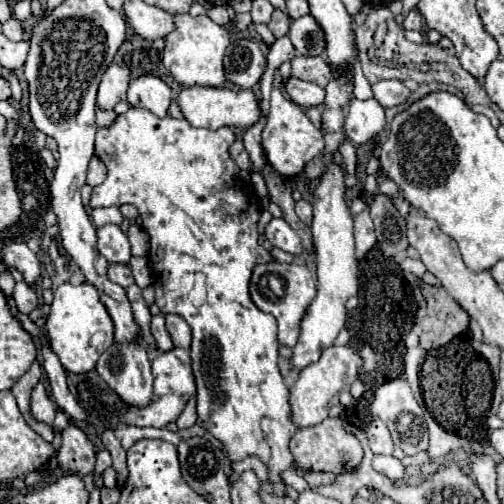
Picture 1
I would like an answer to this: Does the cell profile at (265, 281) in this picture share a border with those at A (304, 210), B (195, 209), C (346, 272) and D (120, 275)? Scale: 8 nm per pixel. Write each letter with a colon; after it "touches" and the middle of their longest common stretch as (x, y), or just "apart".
A: apart
B: touches (257, 306)
C: touches (306, 309)
D: apart

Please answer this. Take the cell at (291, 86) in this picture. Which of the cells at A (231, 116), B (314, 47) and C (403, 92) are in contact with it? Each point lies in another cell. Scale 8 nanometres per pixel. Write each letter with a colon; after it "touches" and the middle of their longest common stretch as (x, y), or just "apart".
A: apart
B: apart
C: apart

